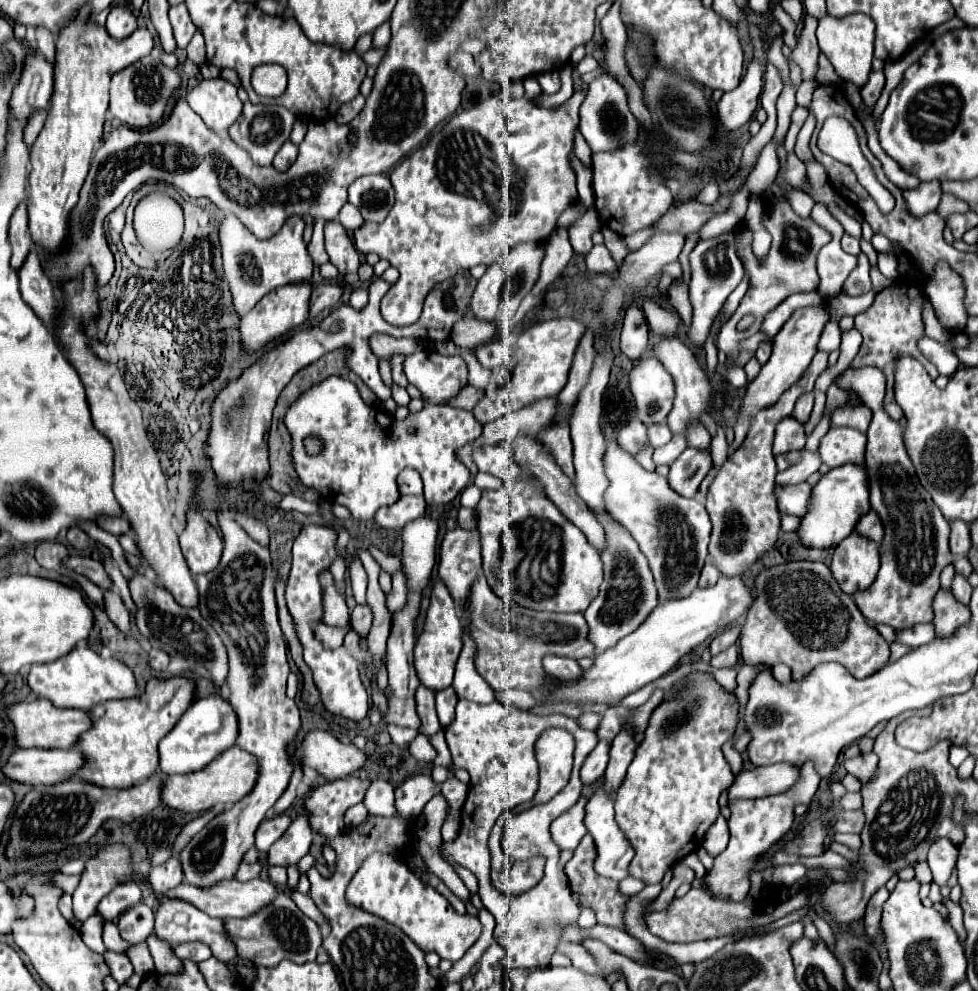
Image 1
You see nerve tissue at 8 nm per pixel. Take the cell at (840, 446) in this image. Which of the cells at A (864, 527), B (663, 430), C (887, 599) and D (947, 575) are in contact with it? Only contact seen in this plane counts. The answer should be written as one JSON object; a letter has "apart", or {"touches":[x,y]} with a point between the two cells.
{"A":"apart","B":"apart","C":{"touches":[865,449]},"D":"apart"}

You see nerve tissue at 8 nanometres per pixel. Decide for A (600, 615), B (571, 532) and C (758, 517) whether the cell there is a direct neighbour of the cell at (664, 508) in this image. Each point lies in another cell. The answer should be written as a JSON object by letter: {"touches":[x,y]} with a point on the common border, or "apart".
{"A":{"touches":[639,550]},"B":"apart","C":{"touches":[710,528]}}

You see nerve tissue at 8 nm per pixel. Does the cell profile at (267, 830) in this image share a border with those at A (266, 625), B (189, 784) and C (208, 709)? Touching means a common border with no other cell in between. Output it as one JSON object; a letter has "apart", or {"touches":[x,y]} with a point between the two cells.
{"A":{"touches":[256,830]},"B":"apart","C":"apart"}

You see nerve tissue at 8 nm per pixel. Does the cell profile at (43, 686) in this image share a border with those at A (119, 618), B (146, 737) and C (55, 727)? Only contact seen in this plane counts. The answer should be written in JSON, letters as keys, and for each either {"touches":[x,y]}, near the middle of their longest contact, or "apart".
{"A":"apart","B":{"touches":[117,699]},"C":{"touches":[58,706]}}

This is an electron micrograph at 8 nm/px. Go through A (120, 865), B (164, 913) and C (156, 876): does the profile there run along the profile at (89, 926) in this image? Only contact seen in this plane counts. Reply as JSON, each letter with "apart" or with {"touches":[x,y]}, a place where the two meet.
{"A":{"touches":[86,918]},"B":"apart","C":"apart"}

